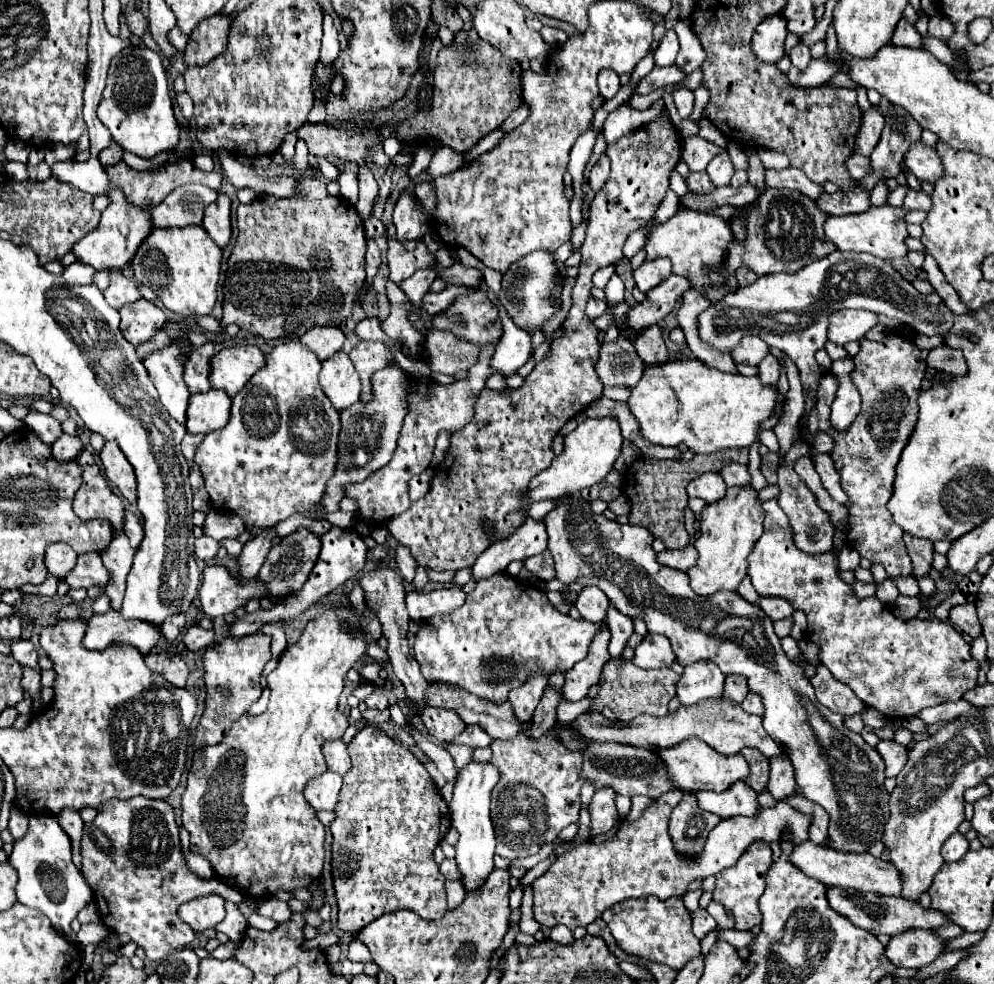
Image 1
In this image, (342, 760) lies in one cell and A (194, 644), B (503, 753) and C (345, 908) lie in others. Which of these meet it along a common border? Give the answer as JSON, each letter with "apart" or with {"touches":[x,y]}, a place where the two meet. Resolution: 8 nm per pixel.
{"A":"apart","B":"apart","C":{"touches":[349,758]}}

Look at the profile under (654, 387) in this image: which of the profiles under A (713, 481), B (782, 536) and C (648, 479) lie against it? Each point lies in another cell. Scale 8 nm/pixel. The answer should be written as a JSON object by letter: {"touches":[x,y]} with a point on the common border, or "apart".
{"A":"apart","B":"apart","C":{"touches":[722,448]}}

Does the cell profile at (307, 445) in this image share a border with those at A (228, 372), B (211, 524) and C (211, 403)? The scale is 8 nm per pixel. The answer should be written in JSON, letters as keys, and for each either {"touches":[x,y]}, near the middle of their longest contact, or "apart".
{"A":{"touches":[253,375]},"B":{"touches":[232,512]},"C":{"touches":[228,420]}}

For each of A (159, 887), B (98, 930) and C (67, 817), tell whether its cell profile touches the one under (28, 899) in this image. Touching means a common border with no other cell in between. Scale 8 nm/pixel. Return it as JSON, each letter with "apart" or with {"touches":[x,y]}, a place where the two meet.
{"A":{"touches":[87,884]},"B":{"touches":[81,942]},"C":{"touches":[70,843]}}

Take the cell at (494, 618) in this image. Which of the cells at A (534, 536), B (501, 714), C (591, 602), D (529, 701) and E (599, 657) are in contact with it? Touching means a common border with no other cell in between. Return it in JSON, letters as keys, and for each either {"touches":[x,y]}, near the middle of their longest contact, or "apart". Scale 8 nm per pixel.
{"A":{"touches":[490,576]},"B":{"touches":[467,692]},"C":{"touches":[592,620]},"D":{"touches":[525,679]},"E":{"touches":[588,650]}}

